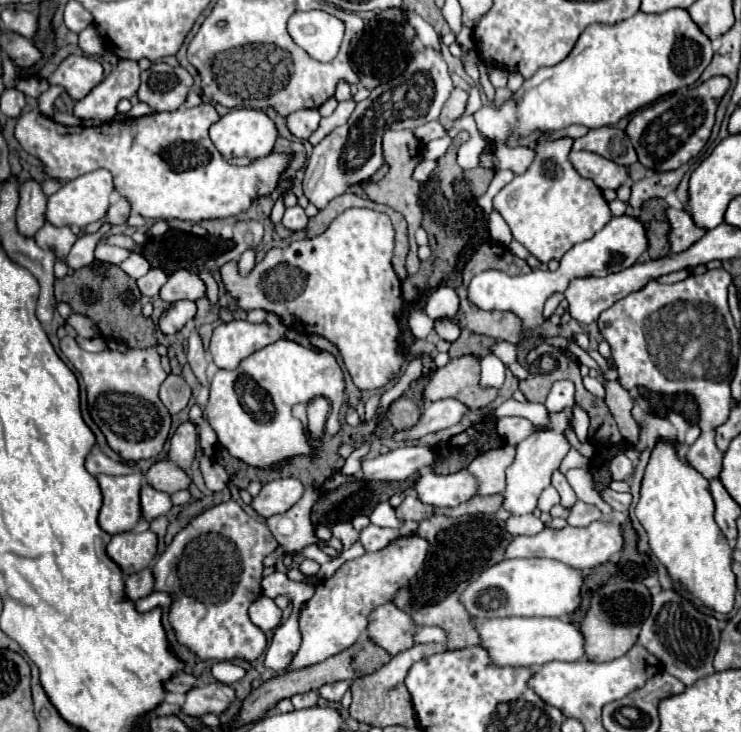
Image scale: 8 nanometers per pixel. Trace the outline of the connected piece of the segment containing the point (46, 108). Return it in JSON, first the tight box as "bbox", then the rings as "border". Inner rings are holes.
{"bbox":[38,86,64,118],"border":[[[50,86],[38,99],[38,109],[41,114],[52,118],[54,112],[51,112],[51,107],[54,106],[55,100],[64,93],[64,89],[60,86]]]}

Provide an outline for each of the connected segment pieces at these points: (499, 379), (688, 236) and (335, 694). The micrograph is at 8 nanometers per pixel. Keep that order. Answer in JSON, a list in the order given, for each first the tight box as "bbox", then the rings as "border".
[{"bbox":[480,355,506,389],"border":[[[484,355],[480,359],[480,387],[482,389],[498,389],[504,385],[506,367],[496,355]]]},{"bbox":[666,207,706,253],"border":[[[668,207],[666,215],[668,215],[668,223],[670,223],[668,243],[670,243],[672,253],[682,253],[684,249],[688,249],[688,245],[696,243],[706,233],[704,229],[696,229],[692,217],[688,217],[688,211]]]},{"bbox":[320,681,350,701],"border":[[[338,681],[338,683],[332,683],[332,685],[324,685],[320,687],[320,697],[324,697],[326,701],[342,701],[346,689],[350,685],[346,681]]]}]

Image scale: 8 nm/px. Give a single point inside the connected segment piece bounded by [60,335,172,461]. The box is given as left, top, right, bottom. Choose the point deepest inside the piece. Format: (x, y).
(123, 400)

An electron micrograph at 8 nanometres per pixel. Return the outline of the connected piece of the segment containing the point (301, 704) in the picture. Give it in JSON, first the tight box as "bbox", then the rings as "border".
{"bbox":[292,691,318,709],"border":[[[308,691],[308,693],[302,693],[302,695],[296,695],[292,697],[292,705],[298,707],[298,709],[308,709],[308,707],[314,707],[318,701],[318,691]]]}

